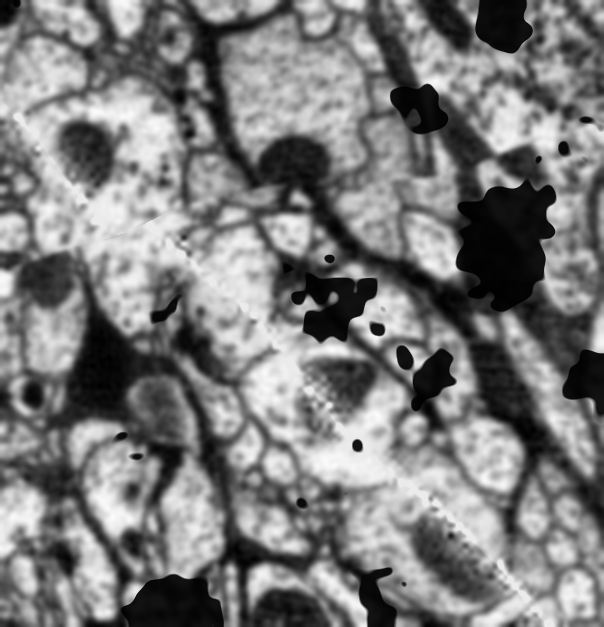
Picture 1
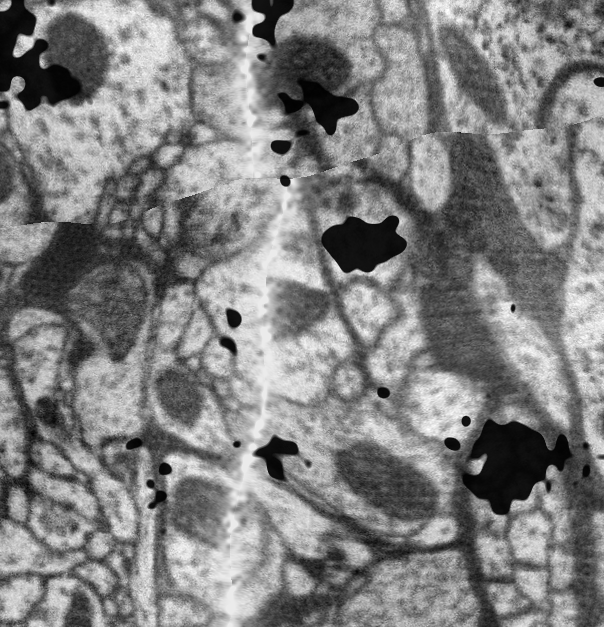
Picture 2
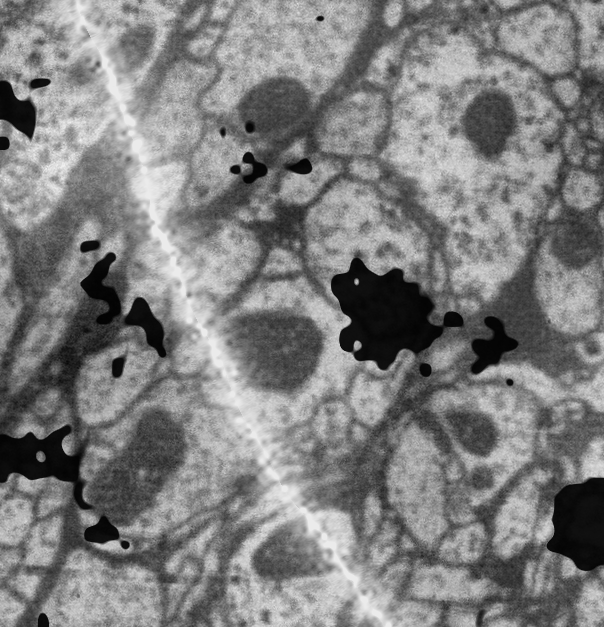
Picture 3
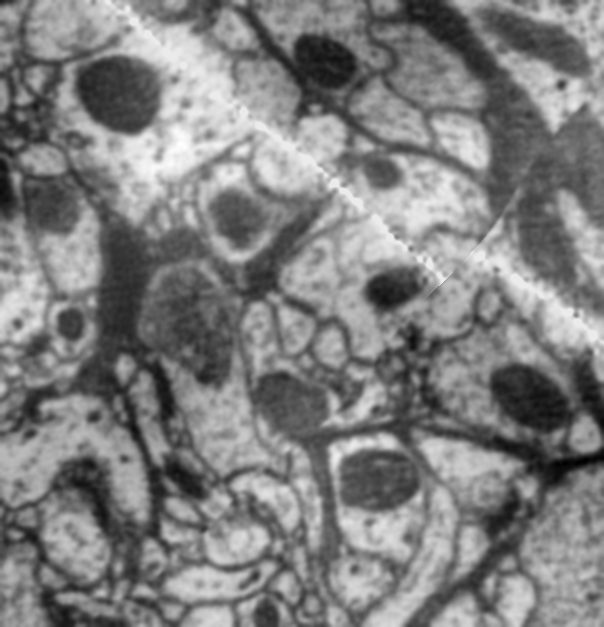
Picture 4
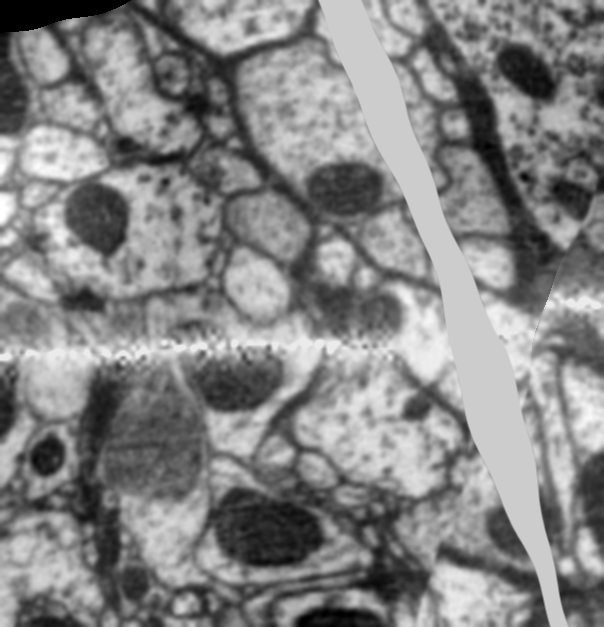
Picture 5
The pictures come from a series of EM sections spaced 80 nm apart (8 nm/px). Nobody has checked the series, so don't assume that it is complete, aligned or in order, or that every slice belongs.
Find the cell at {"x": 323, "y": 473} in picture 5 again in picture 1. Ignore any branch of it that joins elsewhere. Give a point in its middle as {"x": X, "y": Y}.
{"x": 279, "y": 467}

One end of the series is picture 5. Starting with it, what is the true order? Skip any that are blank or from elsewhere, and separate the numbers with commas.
5, 4, 2, 1, 3

